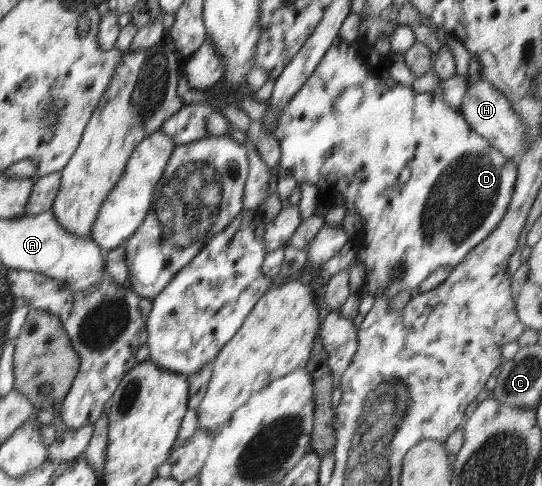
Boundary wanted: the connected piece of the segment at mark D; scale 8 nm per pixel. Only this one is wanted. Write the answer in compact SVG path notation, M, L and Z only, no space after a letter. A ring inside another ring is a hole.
M339 36L334 39L332 46L324 53L320 64L314 69L314 72L308 77L308 80L303 84L303 87L300 88L298 92L290 99L290 102L283 108L283 111L279 114L277 121L275 122L276 132L274 132L274 138L278 141L280 145L280 158L279 158L279 168L281 171L290 172L290 174L297 180L298 183L310 183L315 187L319 188L319 193L321 197L325 197L325 194L330 192L330 198L334 201L339 196L344 196L345 201L344 205L350 212L354 212L354 214L358 214L363 222L363 230L364 230L364 240L362 240L362 244L360 247L356 247L357 251L355 254L355 260L353 262L357 264L364 264L365 268L365 276L364 281L361 287L358 290L358 295L361 297L364 294L370 294L370 296L376 297L384 297L387 298L388 301L393 296L396 296L399 292L403 290L416 288L419 284L428 278L438 267L442 265L455 265L458 264L467 254L474 248L478 246L478 244L482 243L484 239L487 238L488 235L491 234L492 231L495 230L496 225L501 222L503 219L504 213L507 211L509 202L511 201L512 193L514 192L515 182L517 179L517 163L514 163L512 160L509 160L507 156L504 156L497 148L494 148L488 140L484 139L479 133L474 132L471 126L468 126L466 119L463 115L456 109L453 109L446 104L443 99L443 91L441 88L434 89L433 91L426 91L423 93L417 93L412 87L407 87L401 84L398 84L392 77L391 74L384 74L382 72L382 77L380 77L380 64L382 66L386 66L384 64L384 60L381 59L381 56L374 49L372 41L366 44L365 48L360 46L360 44L356 44L356 42L351 42L350 44L343 41ZM400 263L403 266L403 274L401 276L396 276L395 278L389 278L389 272Z

